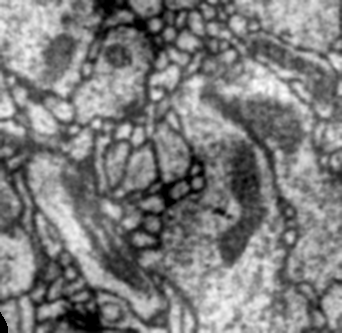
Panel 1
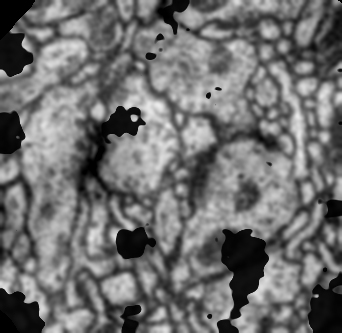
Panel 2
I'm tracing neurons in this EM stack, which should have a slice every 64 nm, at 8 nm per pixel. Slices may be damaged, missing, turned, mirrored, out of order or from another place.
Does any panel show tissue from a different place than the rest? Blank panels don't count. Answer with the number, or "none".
none

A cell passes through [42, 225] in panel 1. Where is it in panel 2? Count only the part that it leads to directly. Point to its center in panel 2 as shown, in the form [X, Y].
[7, 171]

